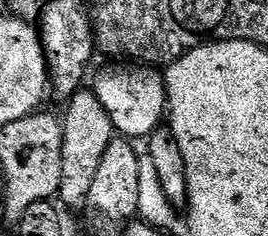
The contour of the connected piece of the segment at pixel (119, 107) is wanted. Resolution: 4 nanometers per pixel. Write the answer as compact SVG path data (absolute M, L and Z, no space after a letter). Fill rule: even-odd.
M113 62L111 66L105 67L97 76L93 91L103 103L104 109L107 110L112 120L114 129L124 137L136 140L142 136L147 138L162 125L165 104L169 90L165 87L164 73L152 65L140 65L136 62Z

